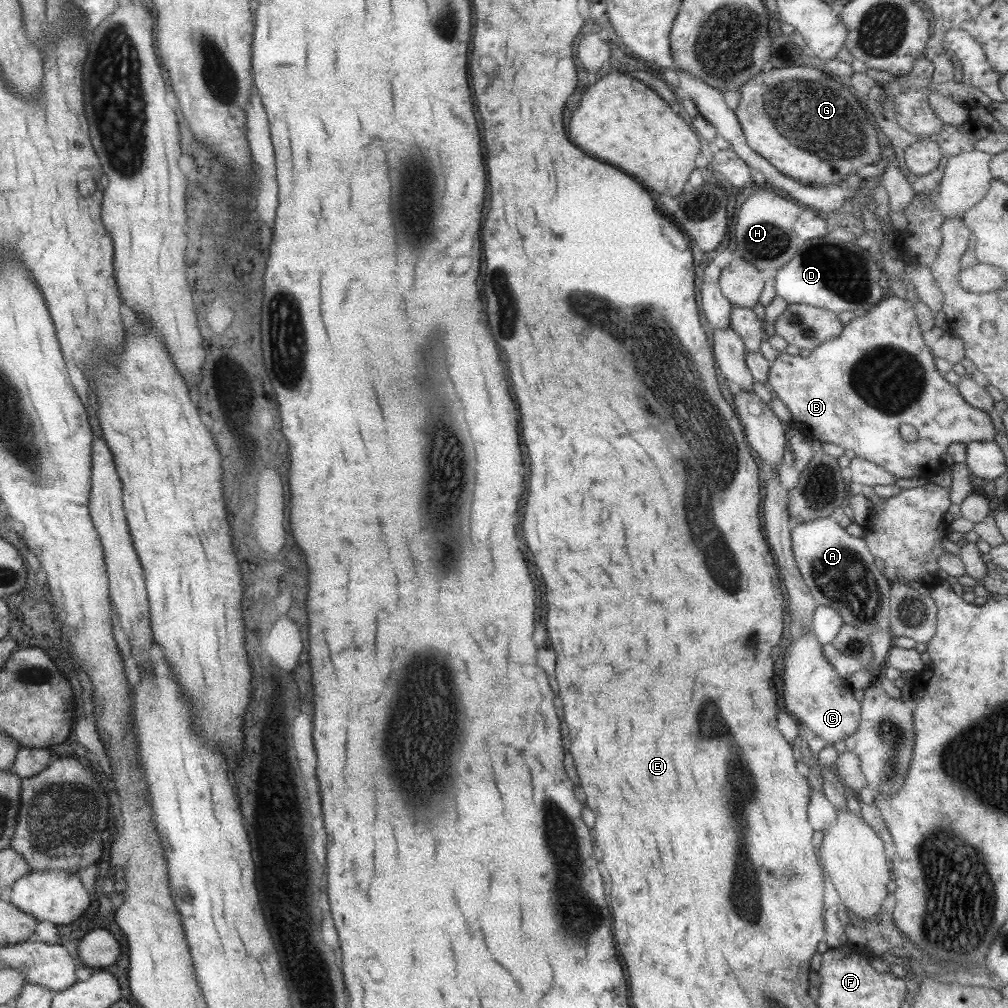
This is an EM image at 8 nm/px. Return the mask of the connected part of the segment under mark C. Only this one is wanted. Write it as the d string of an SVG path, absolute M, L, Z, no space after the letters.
M803 629L799 638L792 639L784 655L783 700L795 722L807 726L810 737L819 736L825 744L832 745L855 732L860 721L860 702L853 697L847 680L832 669L820 646L809 630Z

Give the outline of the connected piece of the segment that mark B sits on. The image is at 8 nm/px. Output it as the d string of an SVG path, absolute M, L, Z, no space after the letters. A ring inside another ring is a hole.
M892 295L882 298L862 317L851 319L836 337L819 343L807 357L789 355L784 350L779 352L769 363L766 384L789 409L791 423L807 440L832 442L844 450L853 450L856 456L880 466L896 479L927 478L945 471L941 457L949 444L994 441L996 434L990 416L963 400L958 388L939 375L933 357L930 348L923 343L913 305L907 298ZM903 423L917 430L915 442L905 442L899 435L898 429Z

